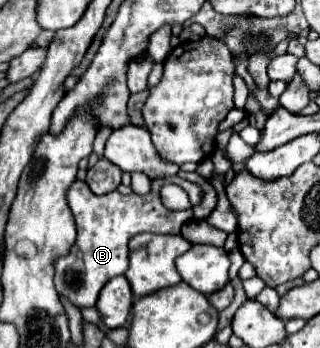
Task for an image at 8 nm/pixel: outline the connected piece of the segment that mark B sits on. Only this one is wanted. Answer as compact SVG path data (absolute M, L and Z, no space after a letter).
M180 176L152 180L150 192L144 196L140 196L136 192L132 192L130 196L124 196L118 190L98 196L98 194L92 194L92 190L86 186L86 182L82 182L82 180L72 182L72 186L68 188L66 200L68 200L68 206L70 206L74 218L76 218L78 236L76 236L76 242L72 244L70 252L56 258L56 262L54 262L54 272L56 272L54 284L56 284L58 294L70 298L78 308L94 306L102 286L110 278L126 272L126 268L128 268L128 242L132 236L136 236L140 232L180 234L182 224L192 220L192 208L168 210L160 202L160 188L164 184L178 184L188 194L192 206L200 202L202 190L196 184L192 184Z

